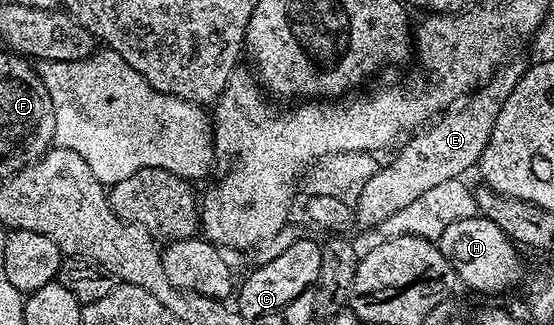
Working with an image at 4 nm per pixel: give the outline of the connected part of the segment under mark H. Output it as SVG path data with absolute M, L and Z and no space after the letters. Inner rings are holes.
M481 214L452 222L436 241L448 258L459 281L474 292L502 292L514 288L522 280L522 256L519 245L510 240L488 217Z

